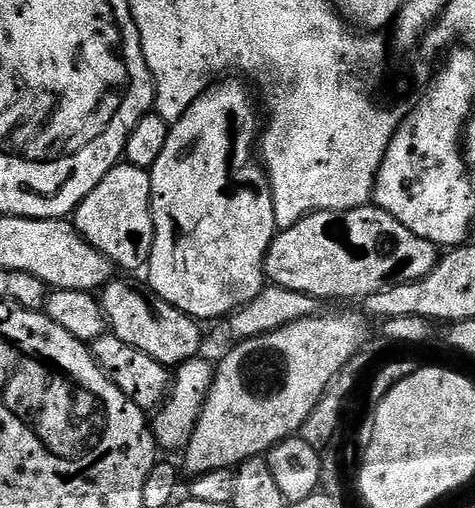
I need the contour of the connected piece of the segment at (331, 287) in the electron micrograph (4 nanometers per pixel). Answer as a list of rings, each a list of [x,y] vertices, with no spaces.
[[[365,206],[352,208],[348,212],[315,212],[304,220],[298,221],[294,226],[277,231],[276,237],[272,239],[272,244],[269,246],[268,253],[264,259],[264,275],[277,288],[285,288],[286,290],[301,292],[307,296],[315,296],[321,302],[356,299],[356,301],[359,301],[370,294],[381,292],[384,288],[390,288],[393,284],[405,284],[406,282],[414,282],[415,280],[426,278],[426,274],[430,274],[430,270],[434,270],[437,259],[437,245],[431,244],[426,238],[418,238],[418,234],[406,230],[406,226],[402,226],[402,222],[398,222],[398,218],[394,218],[386,210],[375,206]]]

